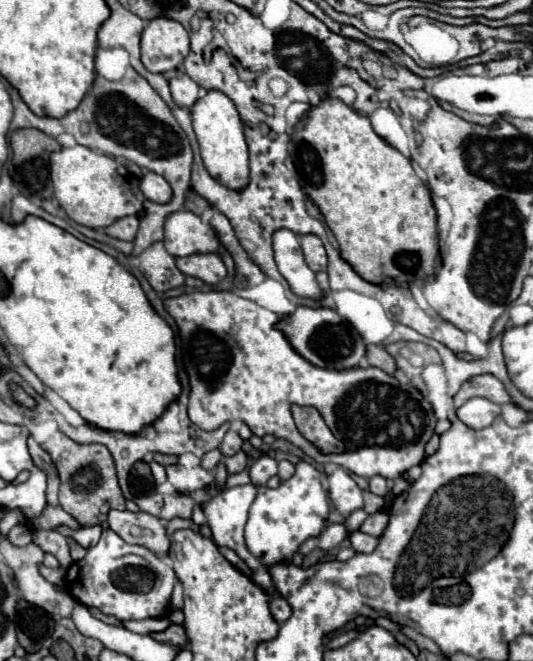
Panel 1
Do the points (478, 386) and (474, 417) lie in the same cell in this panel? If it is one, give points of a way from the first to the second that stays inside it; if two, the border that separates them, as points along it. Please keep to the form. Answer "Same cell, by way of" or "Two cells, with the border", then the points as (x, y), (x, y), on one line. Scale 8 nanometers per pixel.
Two cells, with the border (455, 409), (461, 408), (467, 401), (470, 401), (475, 397), (484, 397), (485, 399), (493, 401), (493, 403), (496, 403), (497, 405), (504, 407)

